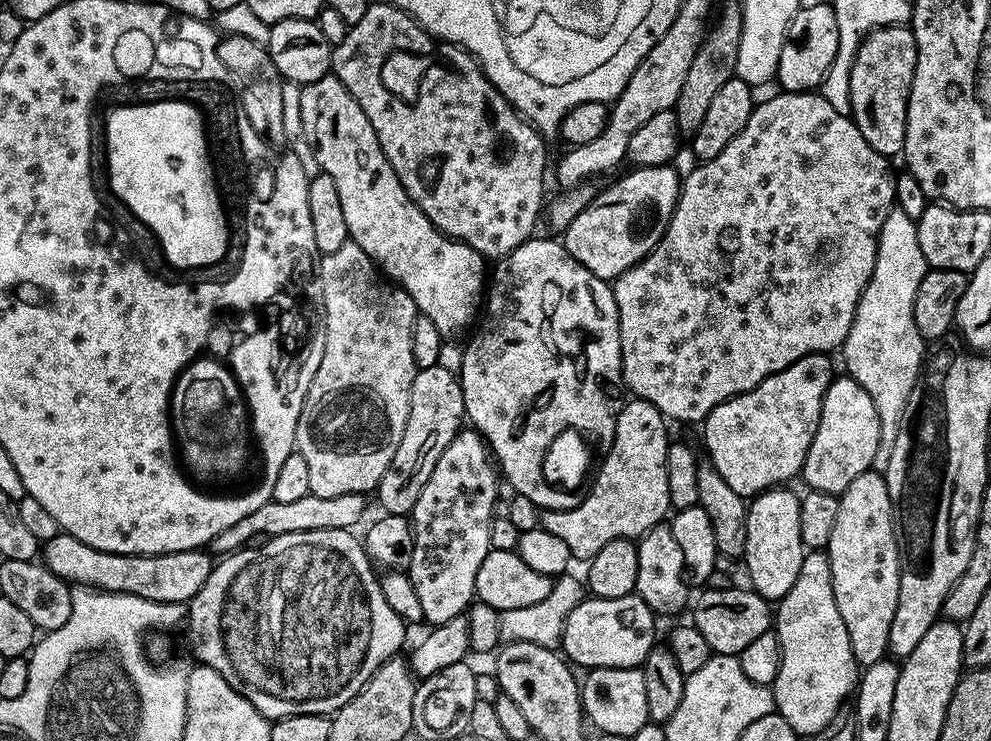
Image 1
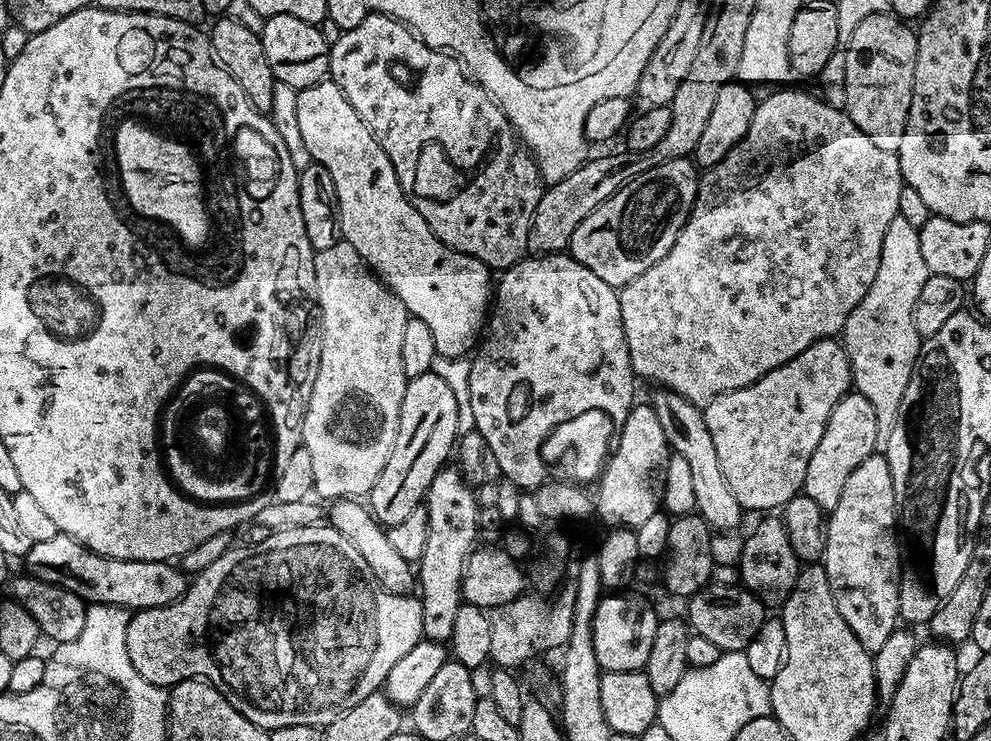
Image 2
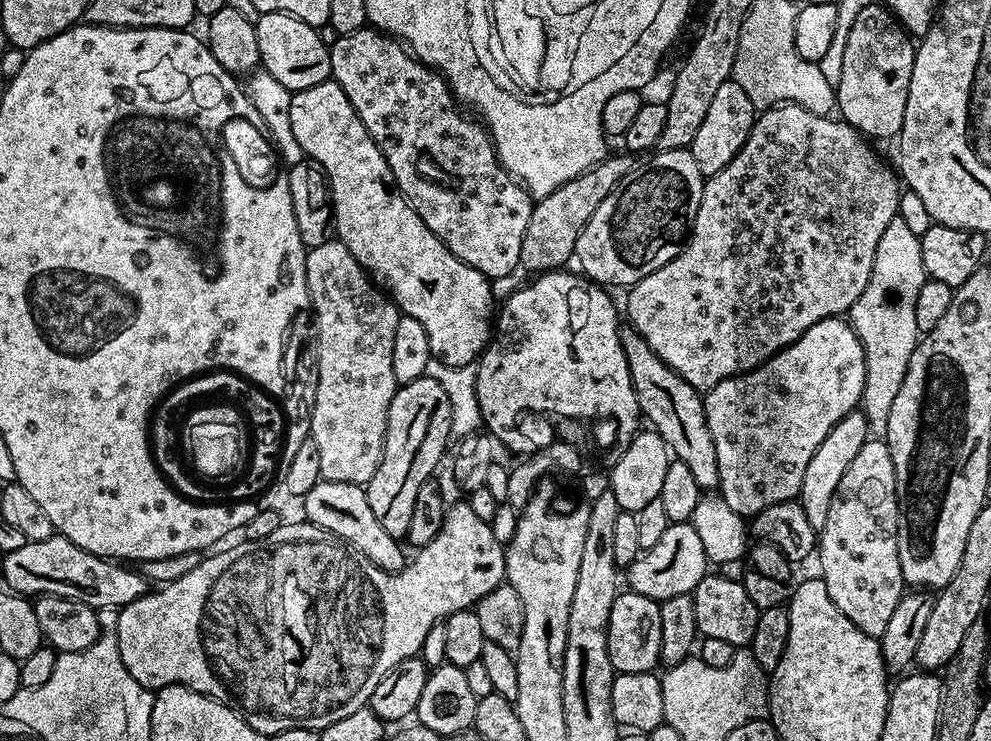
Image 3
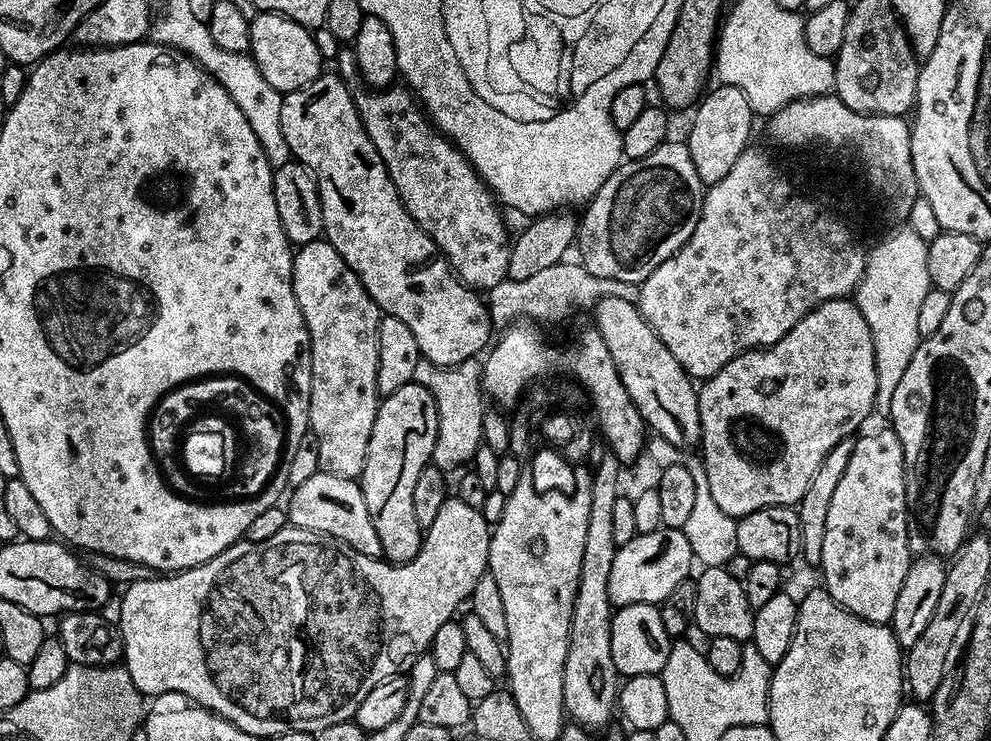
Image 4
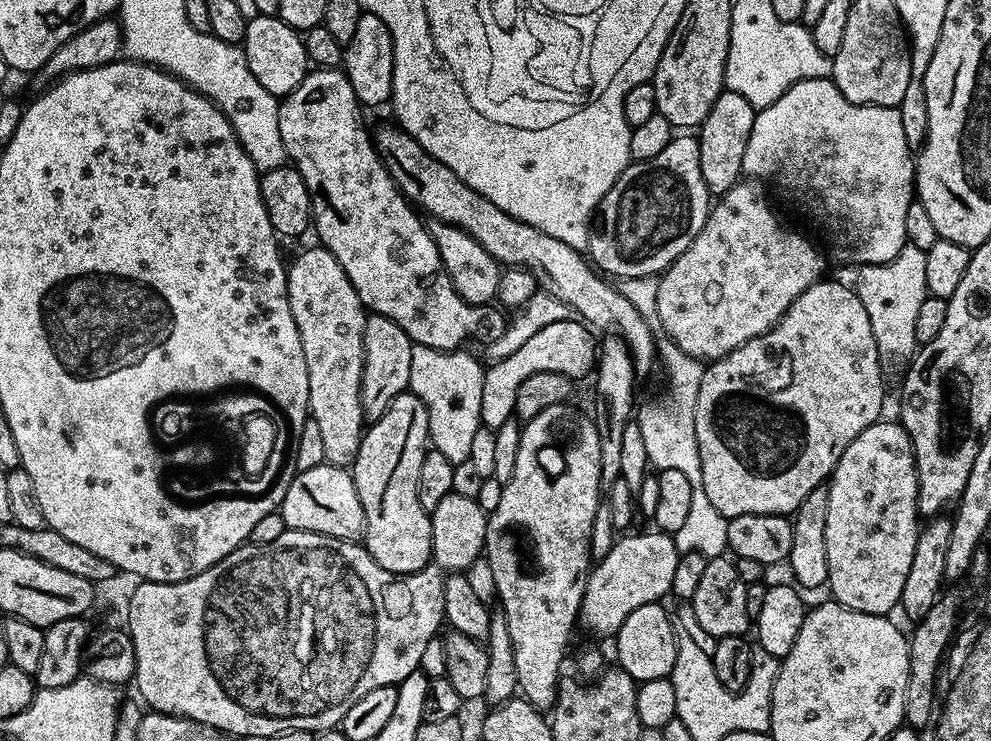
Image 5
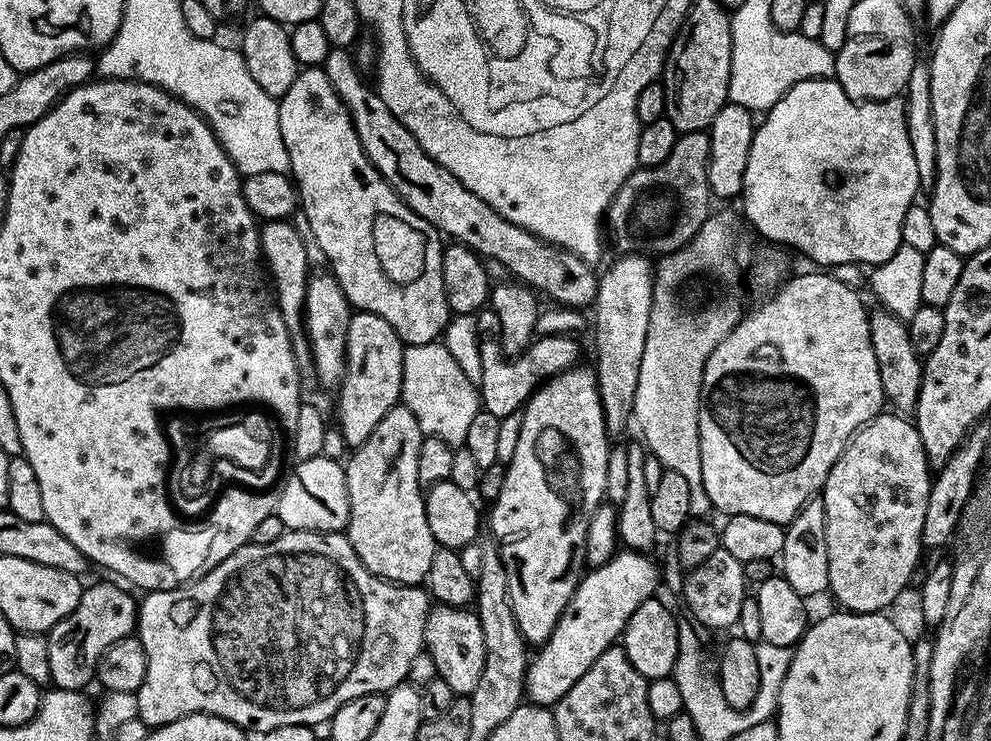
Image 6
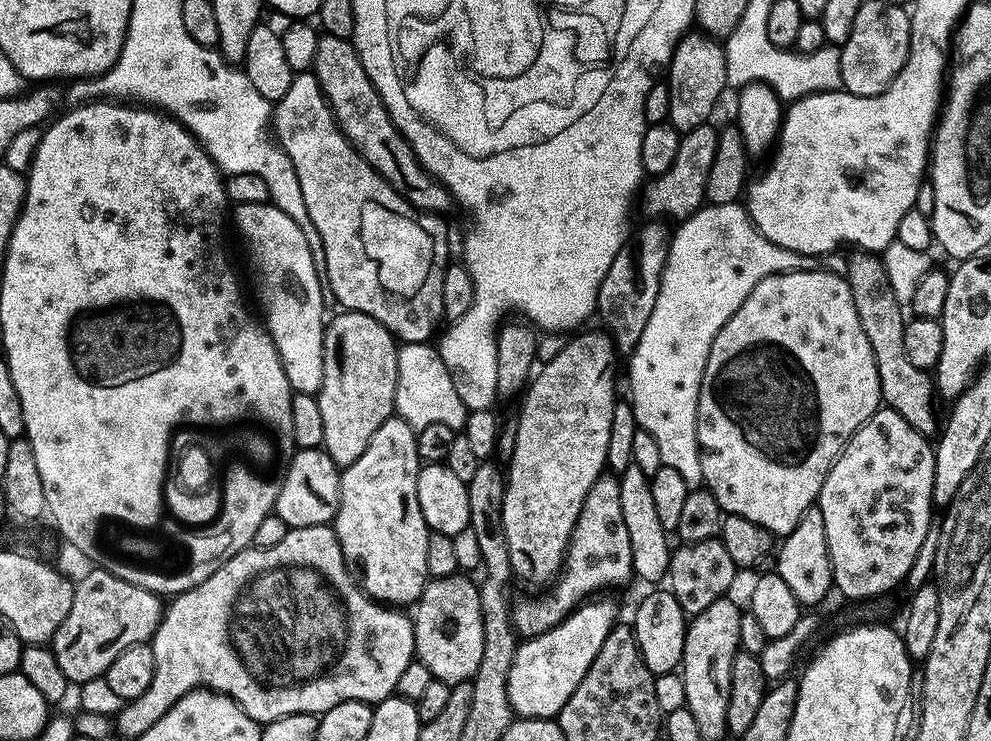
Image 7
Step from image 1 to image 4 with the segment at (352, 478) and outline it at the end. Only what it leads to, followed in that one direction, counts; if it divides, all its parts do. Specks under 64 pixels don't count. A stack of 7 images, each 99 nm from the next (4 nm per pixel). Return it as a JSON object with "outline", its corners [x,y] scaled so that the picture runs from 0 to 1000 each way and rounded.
{"outline":[[[329,321],[309,327],[298,336],[293,358],[293,381],[297,386],[298,410],[305,418],[313,451],[315,468],[315,525],[311,571],[321,591],[321,607],[326,636],[339,642],[361,645],[369,629],[373,602],[373,586],[377,580],[379,555],[383,552],[384,533],[381,526],[381,445],[384,418],[369,397],[369,386],[349,359],[345,343]]]}

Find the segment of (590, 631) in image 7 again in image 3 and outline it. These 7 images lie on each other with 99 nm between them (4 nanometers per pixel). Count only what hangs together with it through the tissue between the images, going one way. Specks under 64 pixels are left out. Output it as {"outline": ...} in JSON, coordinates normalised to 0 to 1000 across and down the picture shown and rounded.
{"outline":[[[697,704],[675,707],[672,721],[668,721],[668,726],[660,731],[660,737],[649,741],[648,748],[642,752],[642,757],[634,762],[633,792],[665,812],[672,807],[680,807],[684,802],[697,802],[704,791],[704,785],[708,785],[715,767],[712,742],[708,742],[708,730],[704,727],[704,719]]]}

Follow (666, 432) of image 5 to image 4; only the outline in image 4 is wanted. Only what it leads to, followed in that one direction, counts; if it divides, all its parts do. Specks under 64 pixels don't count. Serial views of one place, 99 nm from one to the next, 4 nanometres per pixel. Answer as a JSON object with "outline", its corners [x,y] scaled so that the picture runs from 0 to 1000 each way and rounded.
{"outline":[[[659,587],[652,599],[652,615],[662,625],[663,633],[690,626],[692,634],[696,634],[697,642],[700,644],[700,656],[704,661],[704,672],[700,677],[700,690],[696,692],[696,699],[692,703],[690,719],[696,731],[696,742],[703,762],[710,767],[729,767],[738,762],[738,756],[744,754],[745,750],[744,698],[733,694],[733,688],[729,688],[729,683],[720,677],[720,667],[716,667],[716,650],[712,645],[710,622],[705,614],[698,614],[702,613],[692,614],[691,606],[680,602],[672,596],[672,591],[663,587]]]}

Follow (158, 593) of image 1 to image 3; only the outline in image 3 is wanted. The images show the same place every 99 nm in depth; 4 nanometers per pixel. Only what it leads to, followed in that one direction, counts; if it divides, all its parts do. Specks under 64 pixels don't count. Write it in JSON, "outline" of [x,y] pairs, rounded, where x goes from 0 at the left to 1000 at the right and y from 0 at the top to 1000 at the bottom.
{"outline":[[[54,721],[45,729],[30,729],[26,737],[22,737],[22,742],[7,746],[3,756],[4,783],[8,787],[5,789],[11,798],[29,807],[62,804],[63,807],[71,807],[84,815],[90,815],[91,819],[98,823],[106,823],[105,821],[120,823],[131,812],[138,810],[151,794],[149,784],[143,780],[143,775],[137,772],[136,765],[125,758],[118,758],[112,753],[91,748],[87,742],[83,742],[83,737],[75,737],[75,731],[71,731],[60,721]]]}

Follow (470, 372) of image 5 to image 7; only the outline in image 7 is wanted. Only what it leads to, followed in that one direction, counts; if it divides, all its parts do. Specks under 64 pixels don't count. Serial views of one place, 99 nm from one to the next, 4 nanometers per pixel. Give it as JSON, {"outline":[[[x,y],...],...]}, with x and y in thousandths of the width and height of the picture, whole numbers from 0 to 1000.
{"outline":[[[432,462],[405,463],[401,468],[400,482],[402,483],[402,516],[400,517],[399,560],[417,575],[438,570],[467,575],[473,555],[466,543],[466,537],[462,537],[462,526],[458,526],[458,510],[454,499],[450,499],[450,489],[446,489],[443,468]]]}

